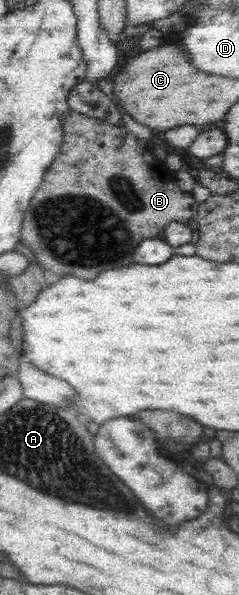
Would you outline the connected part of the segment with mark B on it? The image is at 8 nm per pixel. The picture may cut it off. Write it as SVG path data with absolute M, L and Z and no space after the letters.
M68 110L62 114L60 123L63 129L63 138L58 148L58 154L55 156L51 166L43 171L42 181L39 183L38 189L33 193L30 205L22 218L22 228L20 232L20 241L33 252L36 262L44 269L57 274L60 277L64 274L79 276L79 278L95 278L101 270L109 270L109 268L119 268L119 266L129 266L133 264L133 252L135 248L145 239L155 238L163 231L171 222L187 223L197 216L200 202L195 200L192 193L181 191L174 183L172 173L167 170L149 170L149 150L145 144L137 142L131 134L125 132L124 126L115 126L114 123L103 122L97 118L89 118L83 114L79 114Z

